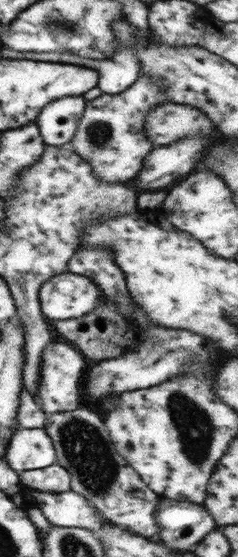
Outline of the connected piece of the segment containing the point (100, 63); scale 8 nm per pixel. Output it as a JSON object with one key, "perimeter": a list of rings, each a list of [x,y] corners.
{"perimeter":[[[126,50],[126,54],[120,54],[120,56],[112,58],[112,60],[90,60],[68,54],[68,52],[66,54],[57,52],[34,53],[34,60],[64,62],[87,66],[90,69],[93,68],[98,74],[97,87],[103,93],[108,94],[120,94],[140,78],[139,70],[141,68],[138,66],[140,62],[134,56],[134,52],[130,52],[130,50]]]}

